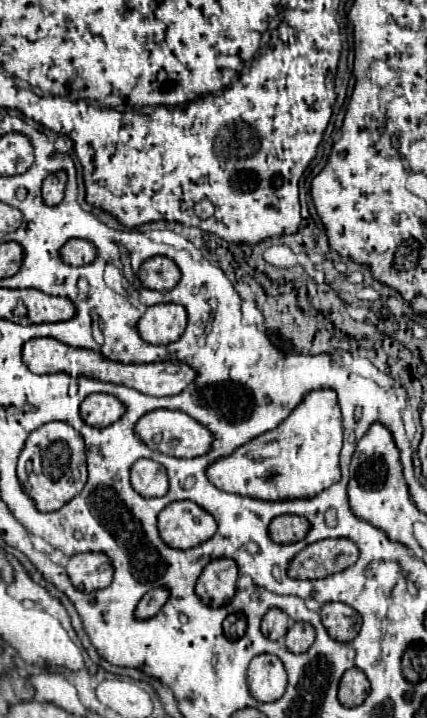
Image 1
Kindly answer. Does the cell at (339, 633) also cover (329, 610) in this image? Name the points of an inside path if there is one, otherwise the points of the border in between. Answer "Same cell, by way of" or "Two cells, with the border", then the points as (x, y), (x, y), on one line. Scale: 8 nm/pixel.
Same cell, by way of (340, 620)

